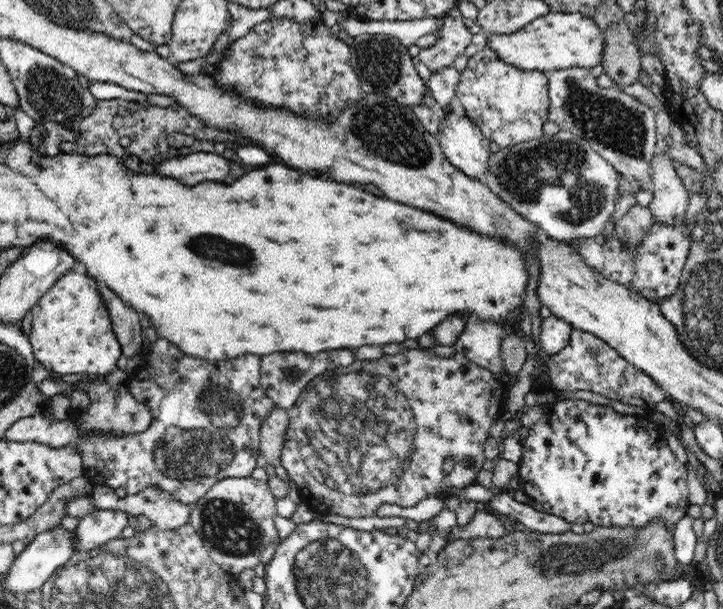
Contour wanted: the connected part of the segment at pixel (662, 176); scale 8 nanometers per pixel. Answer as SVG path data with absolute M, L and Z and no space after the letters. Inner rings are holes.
M656 154L652 158L651 169L654 188L648 207L653 221L667 226L682 226L691 193L674 170L673 159L668 154Z

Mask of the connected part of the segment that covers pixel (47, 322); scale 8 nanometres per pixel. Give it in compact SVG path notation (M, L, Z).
M70 269L31 308L29 339L35 360L46 369L58 375L105 375L117 369L122 347L120 341L116 339L108 309L97 285L98 282L90 275Z

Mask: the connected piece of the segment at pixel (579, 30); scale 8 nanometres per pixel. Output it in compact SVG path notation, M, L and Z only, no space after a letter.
M550 12L514 34L487 34L488 47L510 65L530 71L552 72L570 67L590 69L602 64L604 35L593 17L580 13Z

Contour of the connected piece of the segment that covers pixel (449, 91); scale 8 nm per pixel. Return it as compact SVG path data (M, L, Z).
M453 66L431 72L427 84L441 116L448 112L454 112L457 116L465 114L465 108L456 100L456 86L458 86L459 78L460 71L454 69Z

